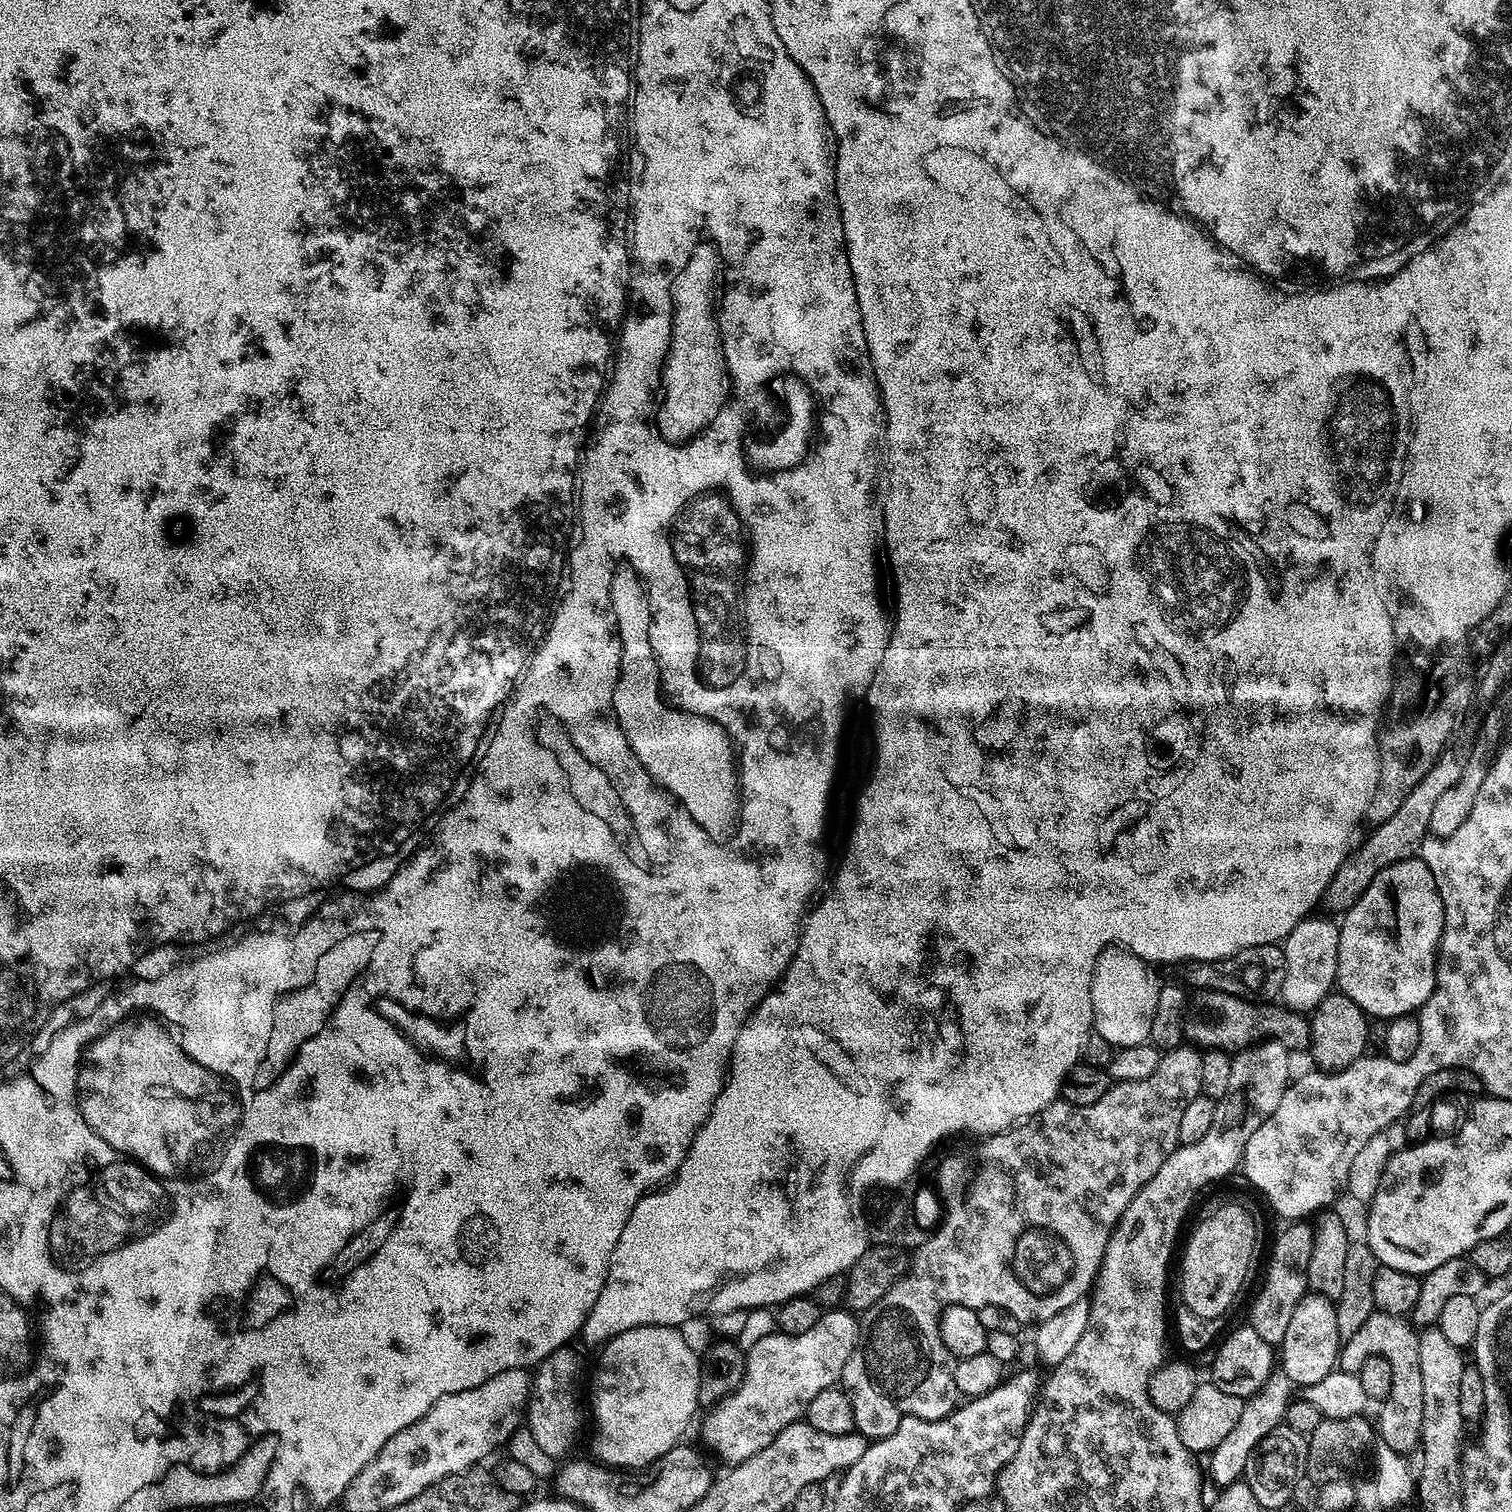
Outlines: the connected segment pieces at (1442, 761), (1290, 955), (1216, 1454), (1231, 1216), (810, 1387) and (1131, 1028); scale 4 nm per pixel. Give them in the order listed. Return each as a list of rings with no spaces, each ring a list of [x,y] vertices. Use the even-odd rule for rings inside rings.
[[[1451,750],[1441,752],[1432,769],[1410,790],[1409,796],[1399,807],[1398,812],[1384,824],[1375,825],[1372,828],[1373,832],[1365,838],[1364,845],[1357,852],[1355,849],[1342,862],[1342,866],[1338,866],[1331,886],[1324,891],[1322,901],[1323,907],[1329,908],[1327,909],[1329,913],[1347,912],[1354,906],[1354,902],[1358,902],[1358,898],[1362,898],[1366,886],[1374,882],[1376,875],[1386,870],[1386,866],[1394,866],[1400,860],[1411,860],[1419,853],[1420,843],[1424,841],[1425,836],[1429,835],[1430,814],[1433,813],[1434,804],[1438,798],[1441,798],[1443,792],[1450,790],[1462,776],[1465,757],[1463,751],[1461,753],[1451,752]]]
[[[1309,915],[1307,920],[1298,922],[1298,926],[1294,926],[1294,930],[1290,930],[1288,937],[1282,941],[1286,954],[1286,982],[1282,982],[1279,999],[1283,1007],[1301,1014],[1308,1014],[1316,1009],[1330,995],[1336,984],[1340,926],[1327,915],[1316,915]]]
[[[1274,1370],[1264,1383],[1262,1390],[1245,1399],[1244,1409],[1238,1417],[1238,1423],[1234,1425],[1234,1430],[1230,1430],[1230,1434],[1226,1434],[1225,1440],[1218,1442],[1218,1446],[1210,1454],[1209,1460],[1212,1461],[1208,1464],[1208,1472],[1212,1475],[1213,1482],[1217,1484],[1217,1489],[1221,1490],[1228,1484],[1237,1483],[1244,1475],[1246,1462],[1254,1446],[1258,1446],[1258,1442],[1262,1442],[1266,1434],[1270,1434],[1275,1428],[1284,1424],[1288,1403],[1294,1398],[1292,1391],[1294,1391],[1294,1385],[1288,1375],[1283,1370]]]
[[[1224,1204],[1216,1208],[1188,1236],[1184,1257],[1180,1260],[1180,1296],[1183,1307],[1189,1308],[1198,1318],[1218,1318],[1244,1288],[1244,1279],[1252,1268],[1252,1255],[1256,1252],[1256,1224],[1252,1216],[1240,1204]]]
[[[828,1310],[806,1334],[773,1334],[754,1342],[744,1357],[742,1382],[704,1420],[705,1442],[728,1466],[740,1464],[770,1446],[779,1432],[807,1413],[817,1394],[837,1387],[846,1358],[850,1358],[859,1338],[860,1322],[851,1311]]]
[[[1105,949],[1096,960],[1091,982],[1091,1006],[1094,1010],[1093,1031],[1114,1048],[1147,1043],[1152,1035],[1160,982],[1141,957],[1127,950]]]

